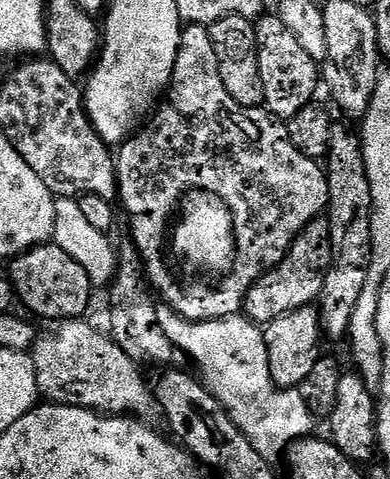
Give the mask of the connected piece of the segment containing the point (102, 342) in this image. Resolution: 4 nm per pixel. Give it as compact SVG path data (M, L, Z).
M70 319L56 326L54 333L38 336L31 356L37 372L37 387L46 402L78 405L111 417L149 419L158 412L150 382L145 382L142 366L131 360L127 351L101 333L85 319Z

